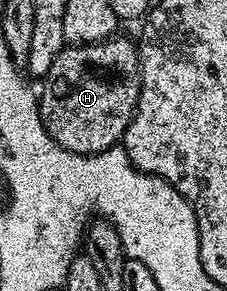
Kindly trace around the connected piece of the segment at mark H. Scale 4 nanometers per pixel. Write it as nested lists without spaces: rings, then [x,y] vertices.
[[[121,37],[66,45],[40,83],[41,119],[49,135],[65,150],[98,154],[124,139],[141,91],[141,55],[136,41]]]

